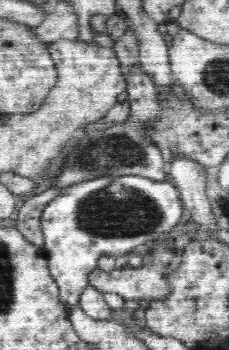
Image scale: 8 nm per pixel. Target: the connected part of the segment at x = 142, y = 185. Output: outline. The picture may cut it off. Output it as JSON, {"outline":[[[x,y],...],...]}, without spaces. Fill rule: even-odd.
{"outline":[[[103,176],[73,184],[64,193],[53,198],[41,215],[41,228],[44,236],[44,252],[47,257],[49,272],[59,287],[59,299],[67,313],[80,304],[80,296],[89,282],[88,276],[98,267],[98,260],[103,255],[115,256],[121,260],[139,244],[163,236],[173,226],[186,220],[185,208],[179,201],[179,191],[175,184],[154,181],[144,176]]]}

